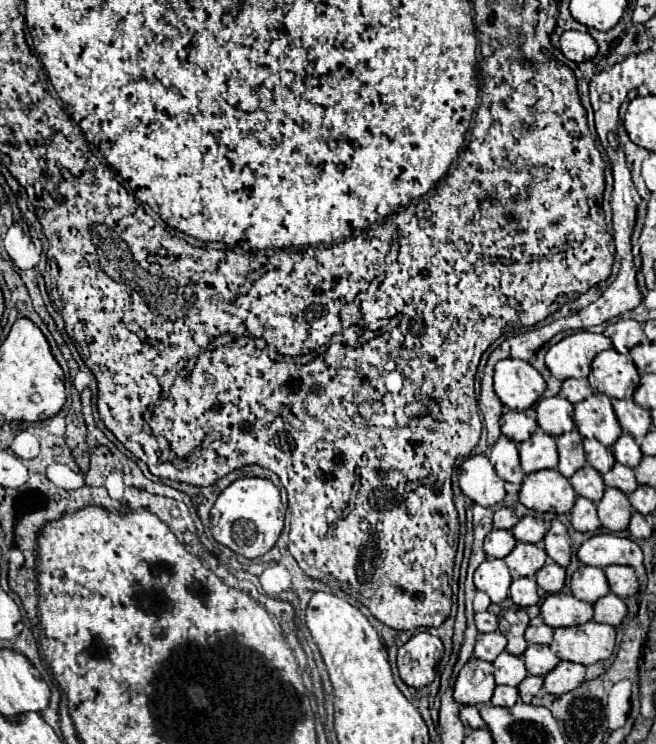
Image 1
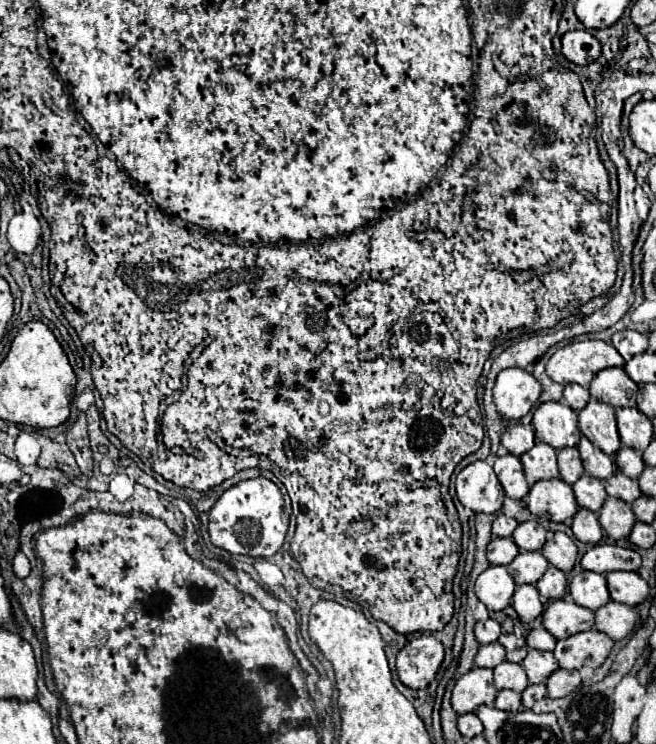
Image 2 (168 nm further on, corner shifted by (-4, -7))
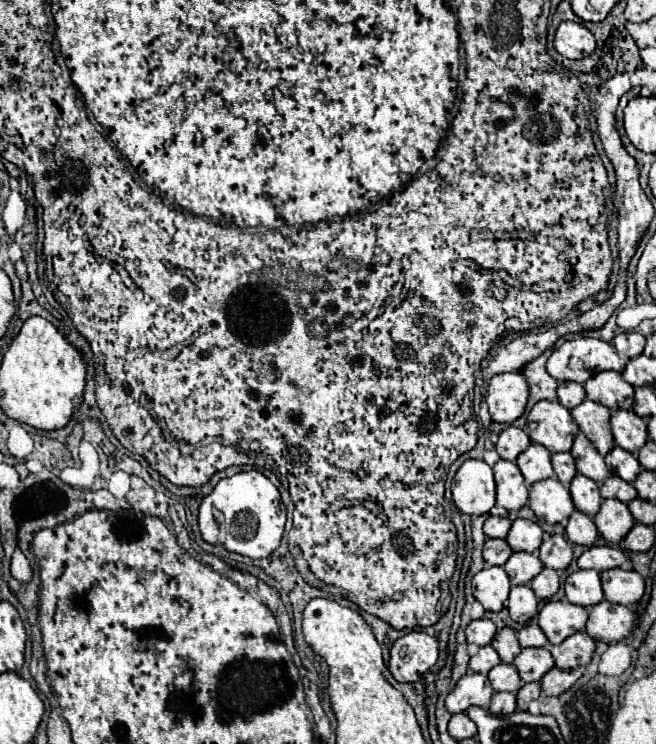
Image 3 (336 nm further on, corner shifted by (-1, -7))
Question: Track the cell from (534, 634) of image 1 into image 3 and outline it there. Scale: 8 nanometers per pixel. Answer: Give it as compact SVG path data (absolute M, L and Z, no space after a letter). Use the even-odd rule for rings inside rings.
M532 618L532 620L518 632L518 642L520 642L522 648L528 648L528 646L540 648L540 646L546 646L546 644L548 644L548 640L546 640L544 632L540 630L536 618Z

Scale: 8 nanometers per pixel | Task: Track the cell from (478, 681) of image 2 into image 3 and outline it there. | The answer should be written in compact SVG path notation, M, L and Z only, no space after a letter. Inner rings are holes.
M476 672L466 674L456 682L454 690L448 694L446 708L452 714L466 712L470 706L488 708L492 694L494 694L494 690L492 690L486 674L476 674Z

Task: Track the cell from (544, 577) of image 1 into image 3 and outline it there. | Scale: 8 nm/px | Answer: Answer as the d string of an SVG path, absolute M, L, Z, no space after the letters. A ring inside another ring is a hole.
M544 568L544 570L532 580L530 586L532 586L532 590L534 590L534 594L536 594L538 600L548 600L548 598L552 598L552 596L558 592L558 586L560 586L560 582L558 582L558 572L552 570L552 568Z

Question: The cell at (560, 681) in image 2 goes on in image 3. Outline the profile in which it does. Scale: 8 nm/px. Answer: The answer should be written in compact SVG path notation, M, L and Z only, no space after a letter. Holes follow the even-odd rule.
M552 668L552 670L548 670L548 674L544 674L544 678L540 680L542 692L544 692L546 696L560 696L560 694L564 694L580 676L582 676L582 672L578 672L578 670Z

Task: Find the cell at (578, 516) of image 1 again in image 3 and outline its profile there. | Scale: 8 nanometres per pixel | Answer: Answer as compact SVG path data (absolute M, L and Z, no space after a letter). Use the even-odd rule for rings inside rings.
M574 510L572 516L568 518L568 524L566 524L566 536L572 544L592 546L596 542L598 530L596 530L594 520L588 514L584 514L580 510Z

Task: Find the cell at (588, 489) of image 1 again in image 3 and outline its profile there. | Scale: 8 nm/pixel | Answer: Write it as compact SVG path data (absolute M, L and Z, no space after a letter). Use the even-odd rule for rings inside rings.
M576 474L572 484L570 484L570 494L572 494L574 506L580 512L594 516L600 510L602 498L600 498L600 492L598 492L598 484L594 480L590 480L582 474Z

